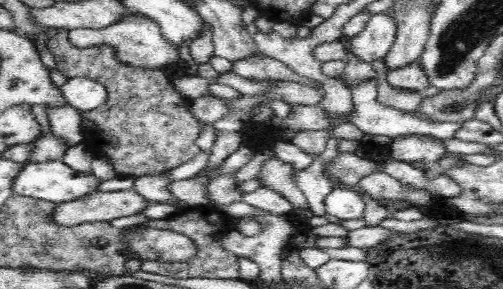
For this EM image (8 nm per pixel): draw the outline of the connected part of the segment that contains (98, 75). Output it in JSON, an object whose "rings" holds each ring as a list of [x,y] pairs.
{"rings":[[[47,28],[48,50],[53,54],[56,70],[68,79],[85,77],[96,80],[108,90],[108,101],[97,109],[80,112],[81,123],[92,120],[98,126],[90,140],[84,138],[94,155],[103,155],[113,163],[117,176],[143,176],[165,172],[189,162],[200,151],[196,140],[204,124],[191,114],[190,100],[185,89],[169,80],[167,70],[135,68],[118,62],[110,46],[77,48],[68,37],[69,30]]]}

